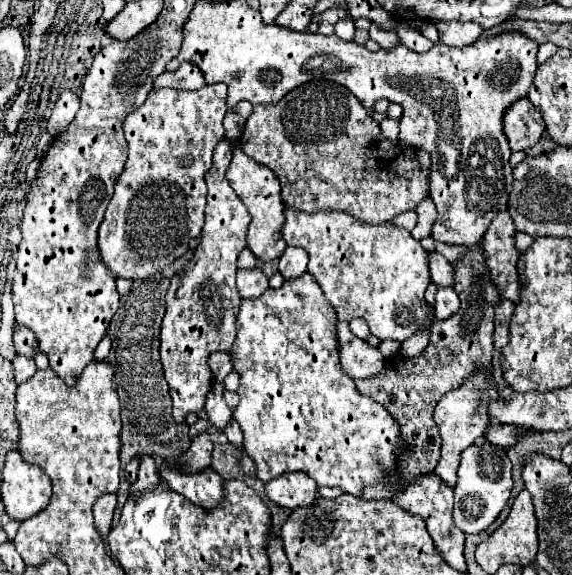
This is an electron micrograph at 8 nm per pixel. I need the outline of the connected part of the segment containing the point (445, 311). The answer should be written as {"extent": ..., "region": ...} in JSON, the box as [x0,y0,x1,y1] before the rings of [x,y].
{"extent":[434,288,460,320],"region":[[[438,288],[436,292],[436,300],[434,300],[434,310],[436,310],[436,318],[444,320],[450,318],[460,306],[458,294],[454,288]]]}

